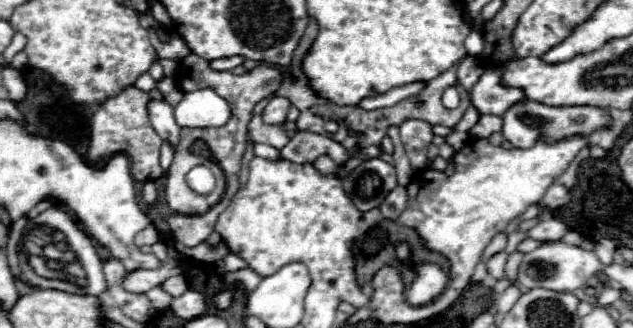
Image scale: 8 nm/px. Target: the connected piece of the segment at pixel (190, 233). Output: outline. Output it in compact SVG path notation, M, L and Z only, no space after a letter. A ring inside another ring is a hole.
M228 185L222 201L216 203L204 215L170 215L168 225L170 225L172 237L186 247L196 247L200 243L204 243L210 237L210 233L214 231L214 223L216 223L218 215L228 207L234 193L236 193L236 187Z

